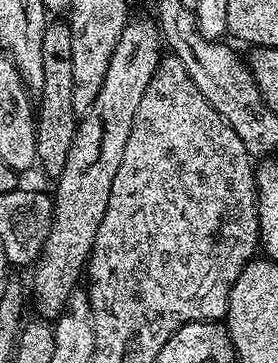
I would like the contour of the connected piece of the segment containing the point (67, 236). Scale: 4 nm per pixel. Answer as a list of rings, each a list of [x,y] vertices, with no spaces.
[[[129,18],[128,24],[122,29],[122,37],[118,37],[118,45],[114,45],[114,53],[110,57],[110,65],[102,81],[102,89],[98,89],[98,97],[94,97],[94,105],[90,105],[88,112],[79,116],[74,133],[74,145],[70,145],[70,153],[66,157],[66,165],[62,173],[54,179],[56,191],[54,190],[52,200],[52,228],[31,272],[33,275],[30,295],[31,298],[32,295],[36,298],[35,314],[45,321],[55,321],[58,318],[81,284],[80,275],[82,281],[86,264],[92,258],[94,241],[98,237],[98,225],[102,225],[102,217],[106,217],[106,205],[110,205],[110,189],[114,185],[118,165],[122,165],[122,153],[126,153],[126,141],[130,141],[134,113],[138,113],[138,105],[142,105],[142,97],[146,97],[146,89],[158,69],[161,58],[162,36],[155,18]]]

